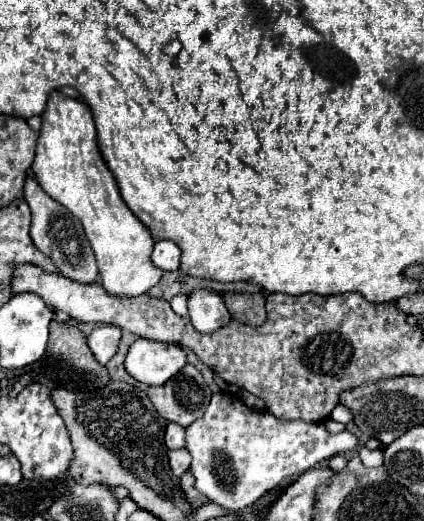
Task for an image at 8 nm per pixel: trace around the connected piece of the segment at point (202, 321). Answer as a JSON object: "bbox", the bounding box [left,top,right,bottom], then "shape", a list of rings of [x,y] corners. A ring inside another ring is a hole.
{"bbox":[189,288,231,332],"shape":[[[207,288],[189,294],[189,318],[199,332],[213,332],[231,320],[221,294]]]}

